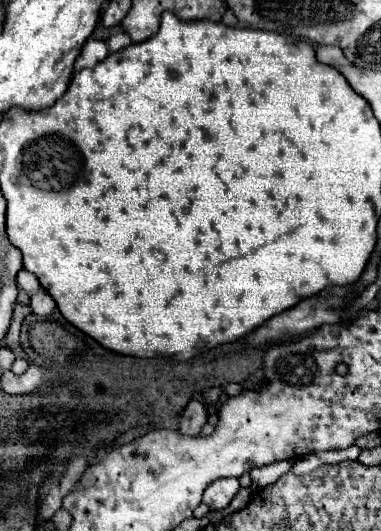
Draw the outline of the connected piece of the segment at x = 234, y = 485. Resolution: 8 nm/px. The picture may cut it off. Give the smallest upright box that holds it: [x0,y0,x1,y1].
[204,478,240,510]

